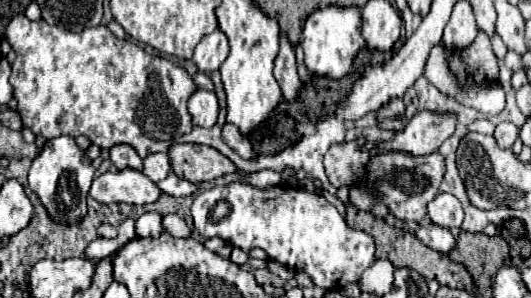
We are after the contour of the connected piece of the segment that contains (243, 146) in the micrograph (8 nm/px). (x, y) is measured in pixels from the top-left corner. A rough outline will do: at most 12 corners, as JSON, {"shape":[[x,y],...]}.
{"shape":[[232,123],[222,127],[222,139],[240,157],[252,157],[250,141]]}

